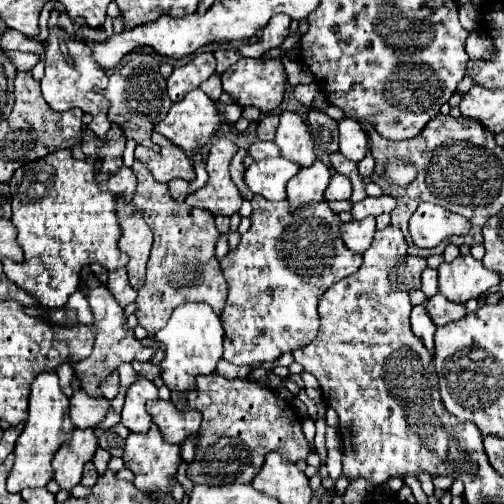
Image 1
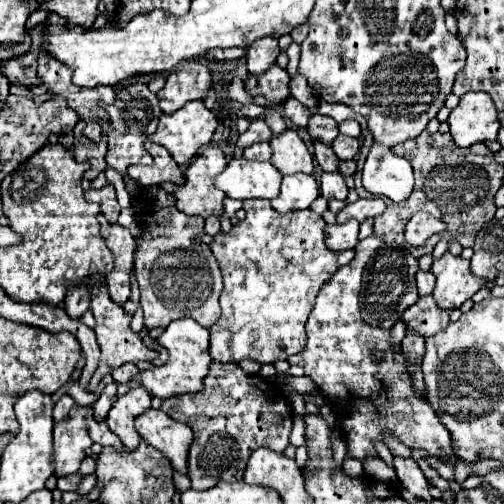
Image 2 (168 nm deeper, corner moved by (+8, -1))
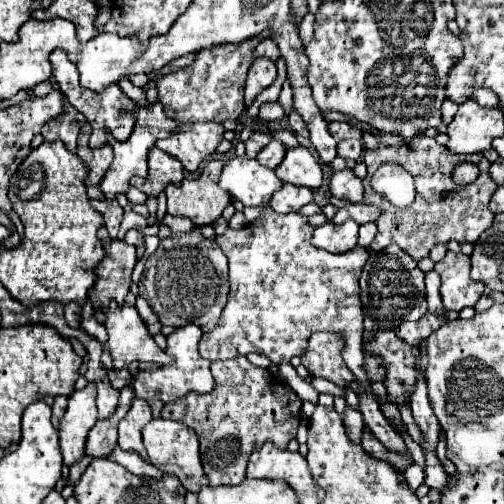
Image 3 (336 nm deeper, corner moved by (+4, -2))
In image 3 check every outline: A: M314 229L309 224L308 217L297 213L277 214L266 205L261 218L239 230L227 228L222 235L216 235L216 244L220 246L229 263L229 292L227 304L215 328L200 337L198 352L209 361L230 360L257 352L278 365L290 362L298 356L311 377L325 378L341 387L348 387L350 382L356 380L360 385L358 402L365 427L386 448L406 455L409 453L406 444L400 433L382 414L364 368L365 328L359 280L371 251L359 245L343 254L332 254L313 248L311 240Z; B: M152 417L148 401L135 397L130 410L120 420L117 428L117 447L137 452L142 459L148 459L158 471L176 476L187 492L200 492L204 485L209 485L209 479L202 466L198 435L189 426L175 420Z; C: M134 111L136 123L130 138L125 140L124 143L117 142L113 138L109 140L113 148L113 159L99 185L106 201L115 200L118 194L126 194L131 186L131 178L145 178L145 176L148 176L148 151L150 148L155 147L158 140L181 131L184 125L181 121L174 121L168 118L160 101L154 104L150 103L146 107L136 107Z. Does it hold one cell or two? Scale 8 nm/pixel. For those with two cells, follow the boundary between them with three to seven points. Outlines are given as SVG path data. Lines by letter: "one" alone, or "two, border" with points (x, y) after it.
A: two, border (300, 356), (315, 332), (336, 333), (343, 342), (340, 355), (353, 379)
B: two, border (153, 419), (141, 431), (142, 443), (148, 458)
C: one

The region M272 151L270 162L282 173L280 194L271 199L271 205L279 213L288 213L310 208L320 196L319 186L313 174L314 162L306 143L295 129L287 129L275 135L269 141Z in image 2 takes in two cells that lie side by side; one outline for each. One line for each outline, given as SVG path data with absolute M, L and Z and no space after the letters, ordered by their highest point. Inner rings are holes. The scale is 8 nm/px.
M285 128L273 136L269 144L272 151L270 162L282 176L299 172L313 174L313 156L295 129Z
M288 174L282 177L280 194L271 199L271 205L284 214L310 208L319 196L319 186L314 174Z

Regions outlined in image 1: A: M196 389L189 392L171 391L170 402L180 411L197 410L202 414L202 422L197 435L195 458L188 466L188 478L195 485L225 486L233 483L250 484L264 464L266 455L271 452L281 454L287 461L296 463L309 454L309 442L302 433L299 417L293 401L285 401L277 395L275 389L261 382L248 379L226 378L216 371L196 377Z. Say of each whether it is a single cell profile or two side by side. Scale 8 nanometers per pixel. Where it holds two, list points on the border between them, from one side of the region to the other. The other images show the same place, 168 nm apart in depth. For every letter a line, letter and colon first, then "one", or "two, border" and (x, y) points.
A: one

